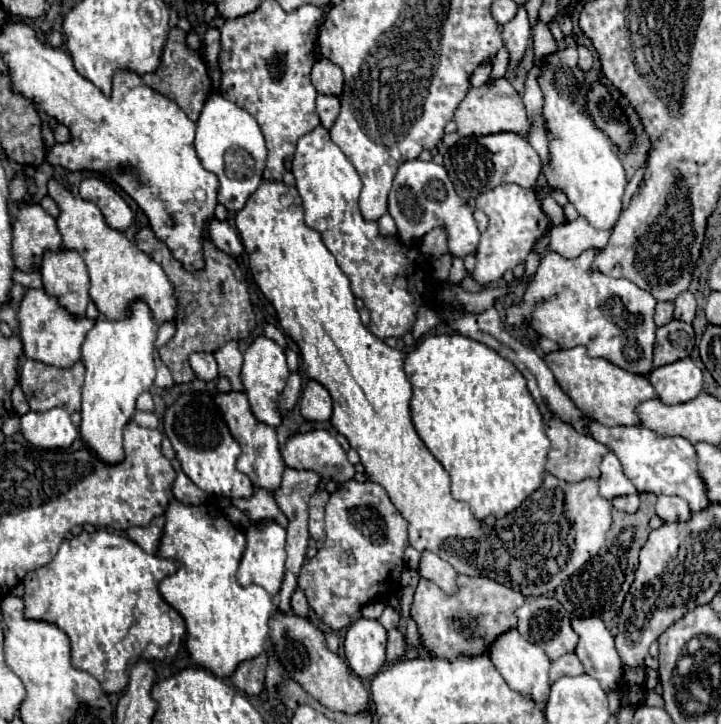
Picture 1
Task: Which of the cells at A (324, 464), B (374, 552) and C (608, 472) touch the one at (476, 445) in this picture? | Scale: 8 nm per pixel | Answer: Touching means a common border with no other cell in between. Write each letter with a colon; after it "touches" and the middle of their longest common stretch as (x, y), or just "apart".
A: apart
B: apart
C: apart

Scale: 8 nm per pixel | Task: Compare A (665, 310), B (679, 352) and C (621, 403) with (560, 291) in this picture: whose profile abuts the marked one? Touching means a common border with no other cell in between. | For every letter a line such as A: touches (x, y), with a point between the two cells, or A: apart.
A: touches (654, 314)
B: touches (653, 348)
C: touches (605, 359)

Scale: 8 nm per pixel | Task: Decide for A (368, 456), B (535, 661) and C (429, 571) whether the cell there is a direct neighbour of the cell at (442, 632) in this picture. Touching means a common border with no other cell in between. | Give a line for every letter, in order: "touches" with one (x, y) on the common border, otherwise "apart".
A: touches (495, 581)
B: touches (498, 638)
C: touches (442, 587)

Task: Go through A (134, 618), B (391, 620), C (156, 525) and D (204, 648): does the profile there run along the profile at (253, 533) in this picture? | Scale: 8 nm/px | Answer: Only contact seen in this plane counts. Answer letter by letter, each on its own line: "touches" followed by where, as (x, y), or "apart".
A: apart
B: apart
C: apart
D: touches (251, 584)

